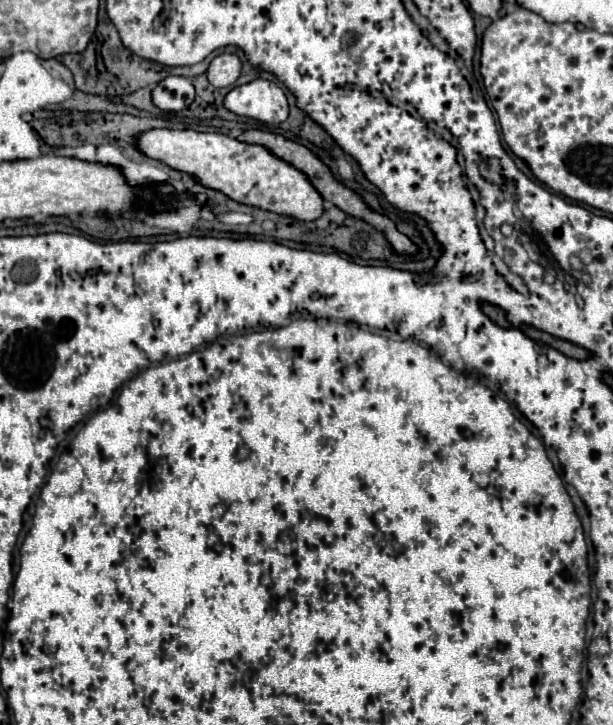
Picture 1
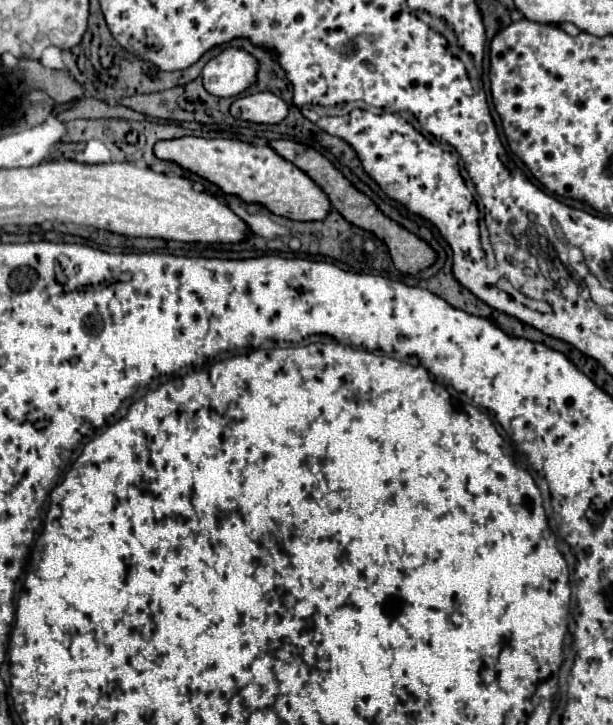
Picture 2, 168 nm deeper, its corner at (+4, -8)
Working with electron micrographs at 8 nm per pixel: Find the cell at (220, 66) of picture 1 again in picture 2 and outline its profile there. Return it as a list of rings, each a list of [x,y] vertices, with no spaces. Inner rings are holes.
[[[226,48],[202,70],[204,88],[218,98],[234,98],[256,84],[258,60],[242,48]]]

